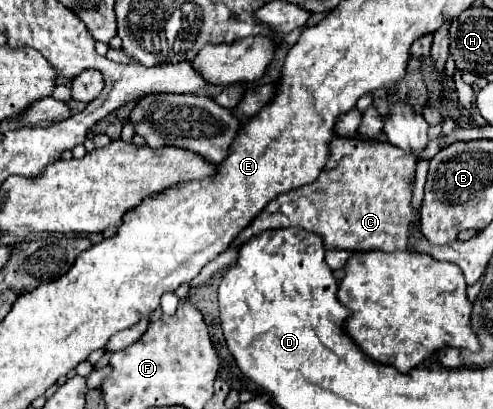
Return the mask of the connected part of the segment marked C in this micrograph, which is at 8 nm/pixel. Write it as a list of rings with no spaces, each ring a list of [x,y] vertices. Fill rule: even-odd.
[[[334,137],[330,159],[313,183],[280,194],[234,239],[244,245],[252,237],[282,227],[302,227],[322,237],[326,249],[404,251],[416,215],[410,207],[416,157],[378,141]]]

